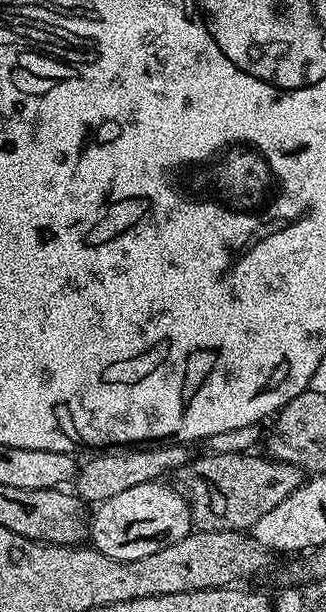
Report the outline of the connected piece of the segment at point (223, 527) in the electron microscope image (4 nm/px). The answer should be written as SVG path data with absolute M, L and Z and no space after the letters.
M208 452L205 457L196 456L190 463L177 470L178 484L187 499L187 506L191 509L191 519L196 530L205 533L233 533L250 530L252 525L265 515L265 511L273 511L281 499L289 499L297 487L304 484L305 473L297 466L287 462L272 460L267 455L253 457L250 452L237 454L219 454Z

